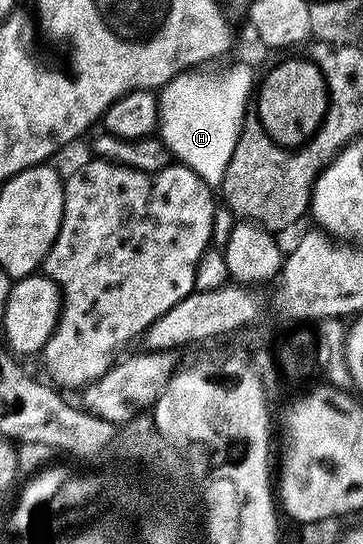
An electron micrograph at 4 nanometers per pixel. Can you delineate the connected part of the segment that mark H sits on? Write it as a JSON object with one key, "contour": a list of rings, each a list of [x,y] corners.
{"contour":[[[232,65],[213,81],[211,75],[204,72],[208,71],[179,73],[159,90],[158,136],[179,164],[194,171],[206,184],[218,187],[240,138],[240,128],[254,96],[254,80],[248,65]]]}

